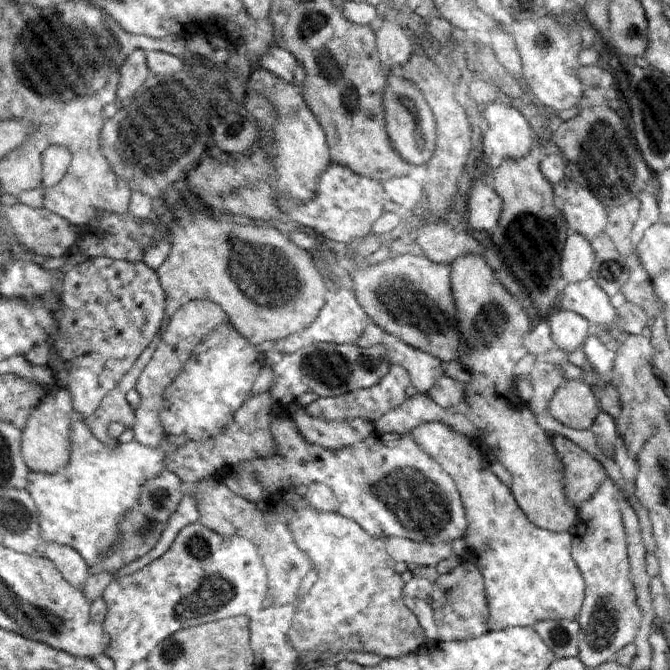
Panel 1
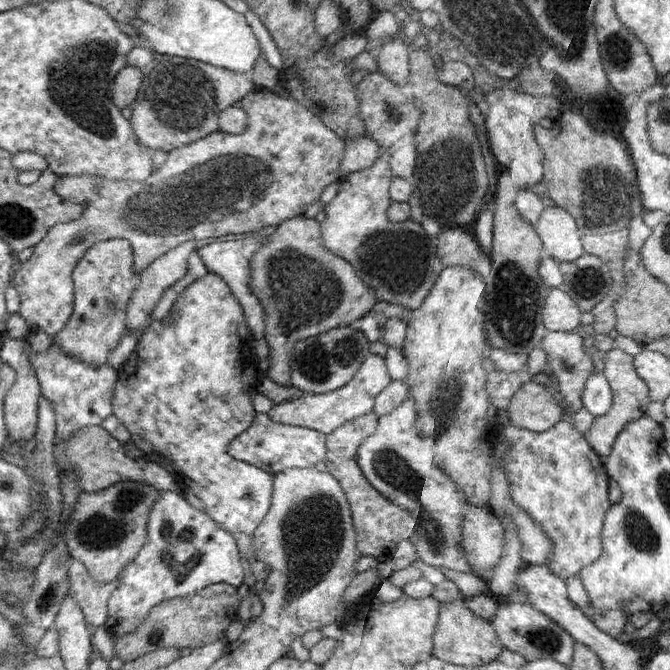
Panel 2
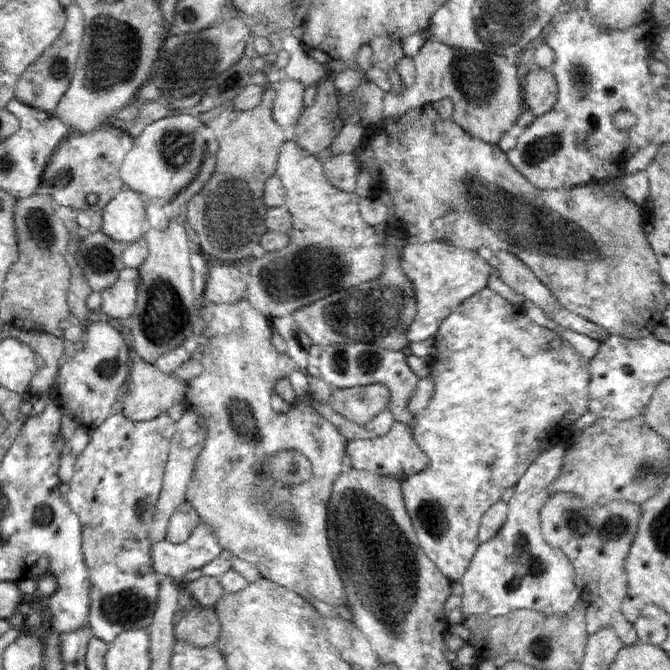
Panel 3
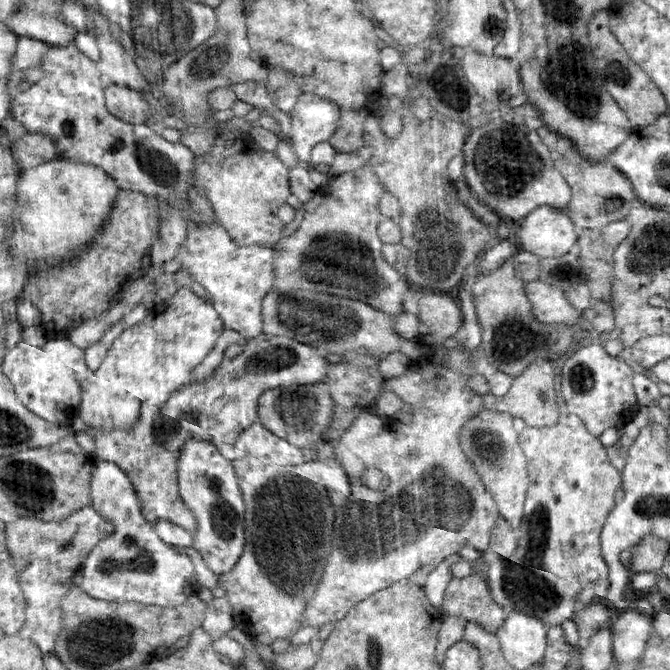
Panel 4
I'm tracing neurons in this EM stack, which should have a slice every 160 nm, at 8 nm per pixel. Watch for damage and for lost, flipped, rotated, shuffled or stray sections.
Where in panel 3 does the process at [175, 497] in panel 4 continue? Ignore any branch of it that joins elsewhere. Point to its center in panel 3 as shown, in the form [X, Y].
[344, 366]

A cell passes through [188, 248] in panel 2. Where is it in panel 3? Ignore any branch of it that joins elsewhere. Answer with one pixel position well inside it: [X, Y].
[518, 275]

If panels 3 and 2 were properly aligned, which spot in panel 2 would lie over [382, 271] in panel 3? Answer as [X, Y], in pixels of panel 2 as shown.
[301, 250]

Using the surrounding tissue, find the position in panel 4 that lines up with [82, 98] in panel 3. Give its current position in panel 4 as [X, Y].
[601, 104]

